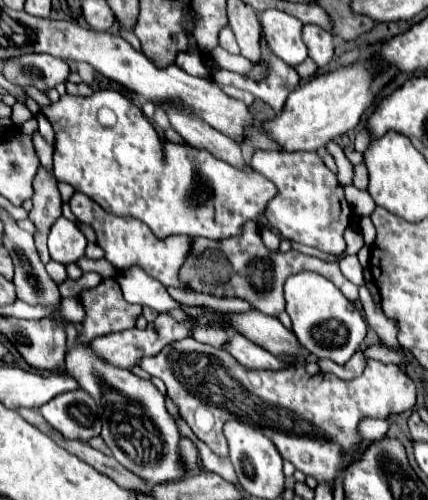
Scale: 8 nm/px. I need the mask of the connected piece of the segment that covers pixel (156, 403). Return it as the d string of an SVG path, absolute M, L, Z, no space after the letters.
M66 322L68 334L68 354L66 354L66 370L72 370L76 378L80 378L80 386L94 398L100 410L102 420L102 440L112 450L112 456L138 478L150 484L166 484L178 482L188 476L182 466L180 456L180 430L176 420L168 414L164 406L164 396L150 380L142 380L130 370L120 370L116 366L108 366L108 362L100 362L100 358L92 358L88 354L88 344L78 344L78 328L72 322Z

